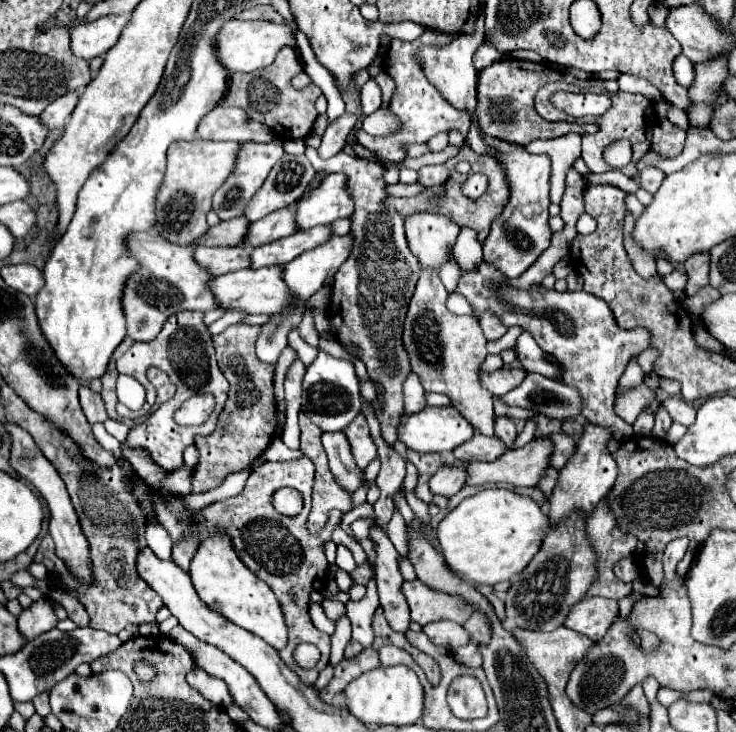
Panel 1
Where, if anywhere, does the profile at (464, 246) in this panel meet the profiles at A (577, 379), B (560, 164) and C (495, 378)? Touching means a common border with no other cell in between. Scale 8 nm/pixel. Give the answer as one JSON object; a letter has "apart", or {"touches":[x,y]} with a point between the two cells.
{"A":{"touches":[473,268]},"B":"apart","C":"apart"}

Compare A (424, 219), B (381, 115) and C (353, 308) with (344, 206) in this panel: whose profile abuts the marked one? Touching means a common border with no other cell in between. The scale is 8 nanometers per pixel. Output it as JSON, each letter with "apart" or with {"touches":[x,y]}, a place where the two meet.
{"A":"apart","B":"apart","C":{"touches":[348,189]}}

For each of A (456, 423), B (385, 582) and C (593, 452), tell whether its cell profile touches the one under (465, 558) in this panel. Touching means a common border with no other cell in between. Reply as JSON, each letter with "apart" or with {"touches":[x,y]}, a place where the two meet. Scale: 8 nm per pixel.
{"A":"apart","B":"apart","C":{"touches":[549,519]}}

